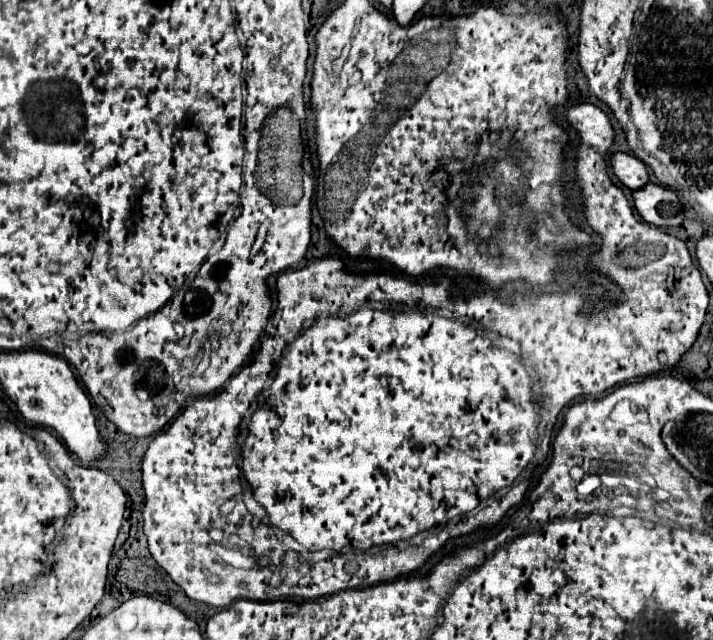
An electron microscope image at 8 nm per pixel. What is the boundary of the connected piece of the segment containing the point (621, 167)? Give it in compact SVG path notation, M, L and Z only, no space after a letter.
M615 152L611 156L611 166L613 166L613 174L619 178L619 182L625 184L631 190L641 188L641 186L645 186L649 182L647 166L641 160L637 160L635 156L631 156L631 154Z

